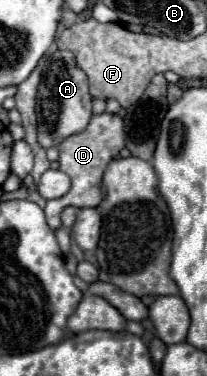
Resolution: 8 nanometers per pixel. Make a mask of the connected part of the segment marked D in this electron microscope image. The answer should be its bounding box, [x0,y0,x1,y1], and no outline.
[44,113,124,229]

